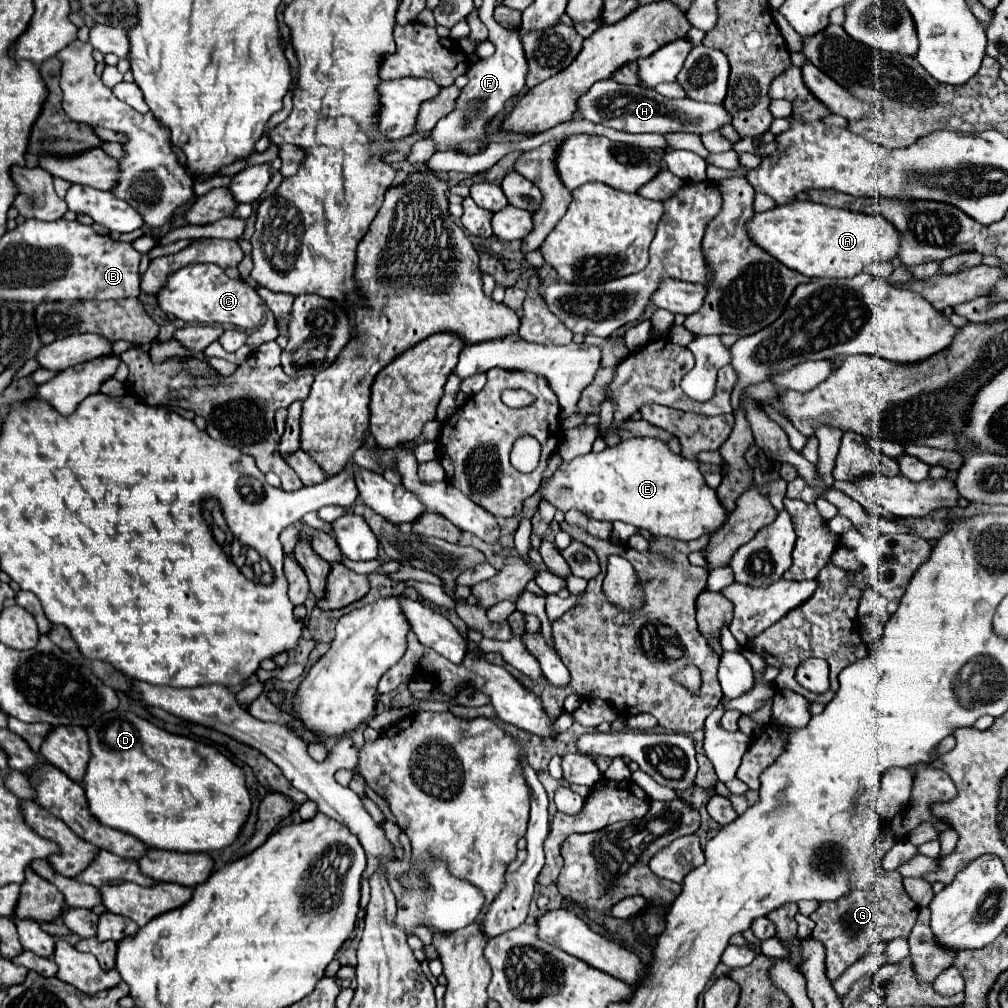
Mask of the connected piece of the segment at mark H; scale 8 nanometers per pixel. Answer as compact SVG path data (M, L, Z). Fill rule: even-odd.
M615 80L597 82L591 86L587 94L579 100L579 114L595 124L603 124L615 130L631 132L631 134L673 134L673 132L687 132L703 136L707 132L717 132L721 126L731 124L731 116L723 104L711 104L711 102L697 102L691 98L679 98L671 100L661 94L657 94L651 88L645 86L623 86L615 84ZM607 98L609 100L609 112L601 114L599 102Z

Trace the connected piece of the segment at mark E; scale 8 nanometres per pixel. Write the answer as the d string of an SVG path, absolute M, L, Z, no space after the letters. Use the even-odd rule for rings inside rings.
M631 438L623 440L617 446L605 448L595 454L589 452L585 456L577 456L573 462L563 462L555 476L541 488L543 498L553 502L559 510L567 512L571 508L581 510L595 520L605 522L627 522L637 528L649 530L653 536L667 536L675 540L695 540L703 534L713 534L727 520L727 510L717 498L717 492L707 486L703 474L699 472L697 460L687 460L669 450L669 446L655 438Z

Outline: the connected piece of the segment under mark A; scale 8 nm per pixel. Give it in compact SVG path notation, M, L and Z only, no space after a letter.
M799 202L757 212L749 222L751 238L787 268L809 278L853 278L873 262L897 258L899 232L879 214L859 214L815 202Z

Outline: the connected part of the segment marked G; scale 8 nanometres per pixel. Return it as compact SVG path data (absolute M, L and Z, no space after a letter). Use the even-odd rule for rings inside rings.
M891 872L891 876L879 876L873 886L855 888L843 900L819 904L819 908L809 916L815 922L815 930L811 936L815 940L821 940L827 948L825 974L829 982L837 980L851 964L861 960L875 942L887 942L899 936L907 938L917 920L917 912L917 904L907 896L899 872Z

